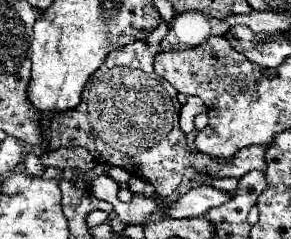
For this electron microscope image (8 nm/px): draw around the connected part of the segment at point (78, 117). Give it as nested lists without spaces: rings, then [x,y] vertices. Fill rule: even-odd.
[[[160,23],[146,41],[130,43],[116,49],[100,65],[100,69],[88,79],[82,91],[80,105],[64,115],[52,115],[50,119],[50,147],[80,145],[96,163],[116,165],[128,171],[132,177],[146,179],[158,197],[170,197],[188,167],[196,173],[212,175],[214,179],[242,177],[248,171],[264,171],[266,147],[246,147],[234,155],[234,159],[212,159],[208,155],[194,155],[186,143],[186,135],[178,127],[180,103],[176,89],[154,71],[154,57],[160,51],[160,41],[168,33],[168,23]]]

